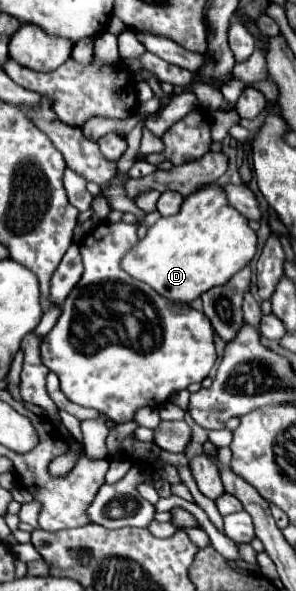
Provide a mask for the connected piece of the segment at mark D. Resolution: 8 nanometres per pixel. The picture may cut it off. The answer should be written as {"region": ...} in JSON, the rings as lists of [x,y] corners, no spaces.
{"region":[[[208,185],[198,189],[194,195],[186,197],[182,203],[180,213],[174,217],[160,217],[146,233],[144,239],[140,239],[122,259],[122,269],[132,275],[134,279],[148,283],[154,291],[158,291],[162,297],[174,301],[174,303],[192,303],[202,293],[206,293],[212,287],[220,287],[226,283],[234,273],[238,273],[244,265],[250,263],[250,259],[256,253],[256,233],[248,227],[248,219],[238,215],[226,201],[226,195],[220,187]]]}

